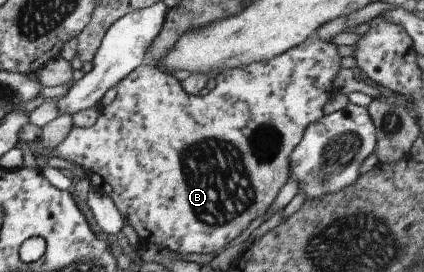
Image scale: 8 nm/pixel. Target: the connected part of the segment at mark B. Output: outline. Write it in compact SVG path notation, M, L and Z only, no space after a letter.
M312 34L302 44L274 58L253 62L253 64L239 68L231 68L231 70L221 69L219 74L213 77L215 88L203 96L186 94L181 88L178 78L163 74L153 66L141 64L117 84L115 98L107 106L99 107L93 126L73 127L65 139L57 142L57 146L53 146L53 148L45 148L45 146L41 146L39 140L36 140L36 149L39 152L30 154L34 156L37 169L40 169L41 166L49 166L47 158L52 157L72 161L81 166L85 177L89 180L90 188L97 190L99 194L109 196L115 208L119 210L119 214L133 228L143 247L159 246L159 248L167 248L167 250L181 255L215 252L239 236L252 220L263 215L271 206L271 202L277 198L279 190L290 180L289 156L291 156L293 148L296 148L297 144L301 142L305 128L311 122L317 122L322 118L323 105L331 99L331 95L336 94L335 88L331 86L331 80L341 70L340 61L343 58L338 55L337 47L337 45Z

